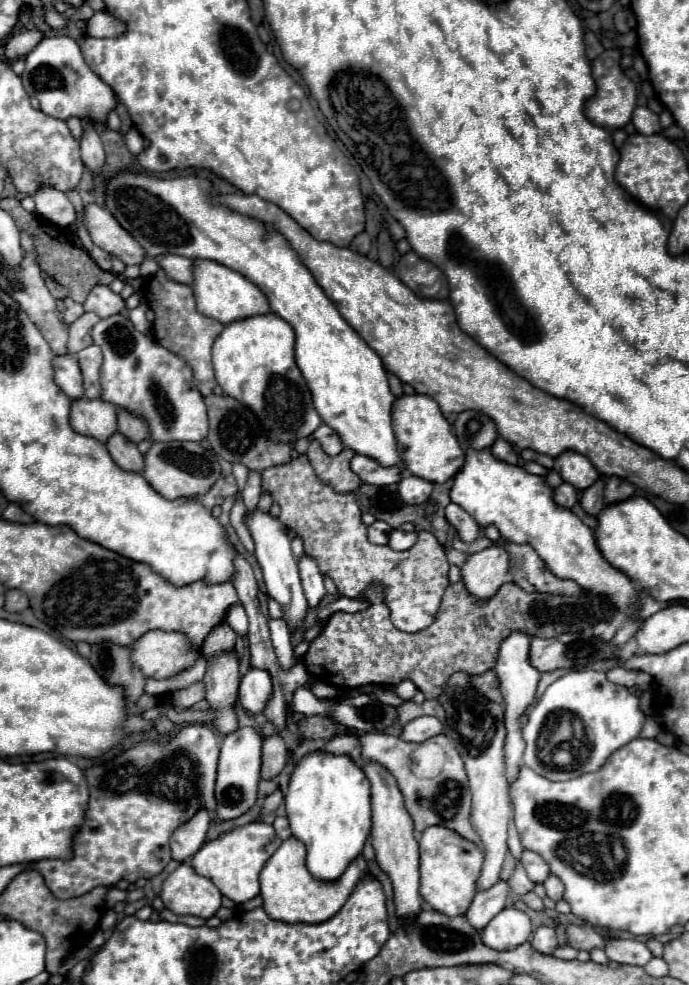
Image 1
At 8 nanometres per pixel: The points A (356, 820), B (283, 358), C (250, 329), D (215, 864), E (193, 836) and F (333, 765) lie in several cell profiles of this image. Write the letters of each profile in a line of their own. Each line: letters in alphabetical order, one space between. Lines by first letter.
A F
B C
D
E

